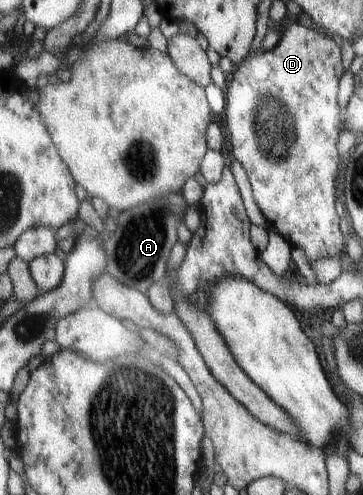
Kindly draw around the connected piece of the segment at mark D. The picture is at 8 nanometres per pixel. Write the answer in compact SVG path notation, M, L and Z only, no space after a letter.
M299 23L289 24L280 30L280 38L271 50L255 50L250 52L247 59L238 66L235 75L229 84L226 92L227 107L225 120L231 135L231 147L233 156L241 164L247 174L247 179L251 186L253 200L259 212L265 218L268 227L271 227L291 248L300 249L304 252L307 266L319 258L331 258L338 256L343 251L344 238L338 228L338 216L334 210L335 200L335 176L337 176L338 154L335 148L335 140L339 134L339 108L337 108L337 88L338 82L344 73L340 60L340 48L338 48L326 33L319 34L315 30L310 30Z

